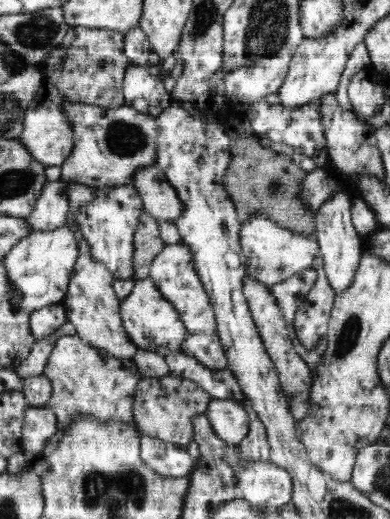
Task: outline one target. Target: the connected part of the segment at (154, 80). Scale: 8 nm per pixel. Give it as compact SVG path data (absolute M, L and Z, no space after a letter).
M130 65L124 73L123 93L127 106L157 117L172 102L170 87L156 70L148 66Z

